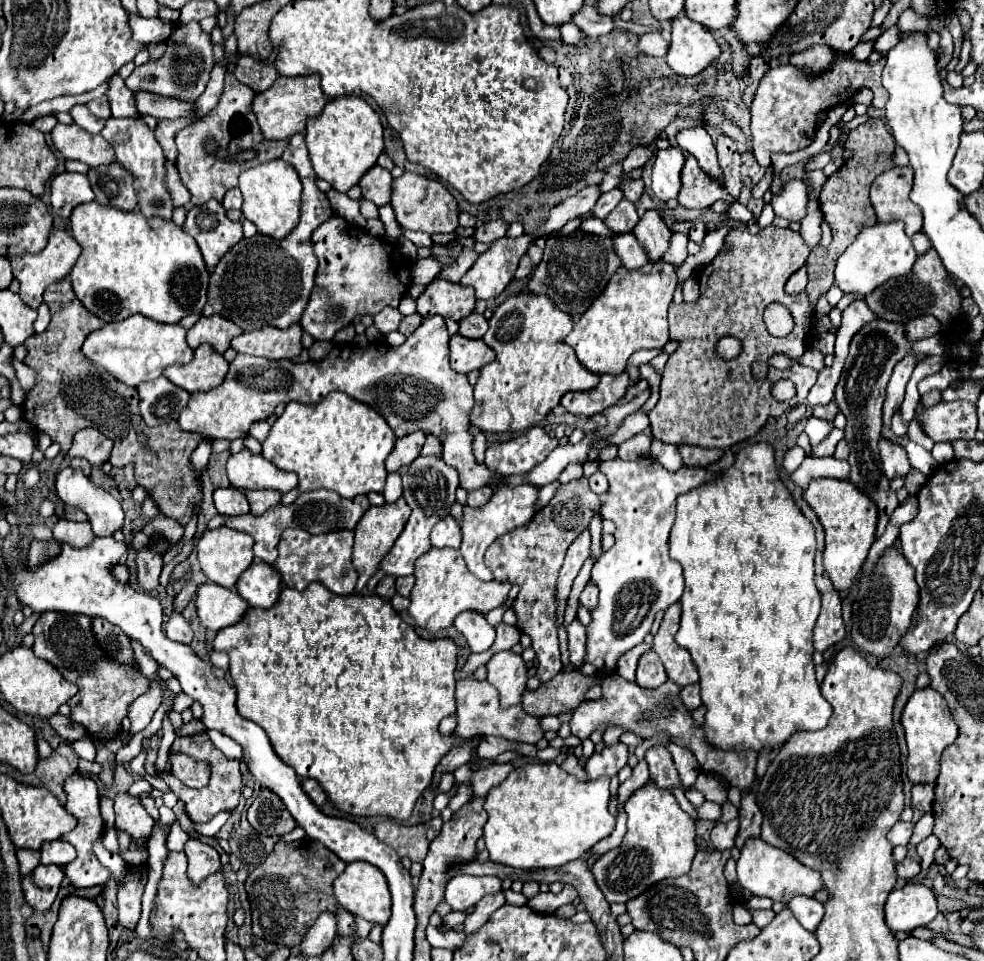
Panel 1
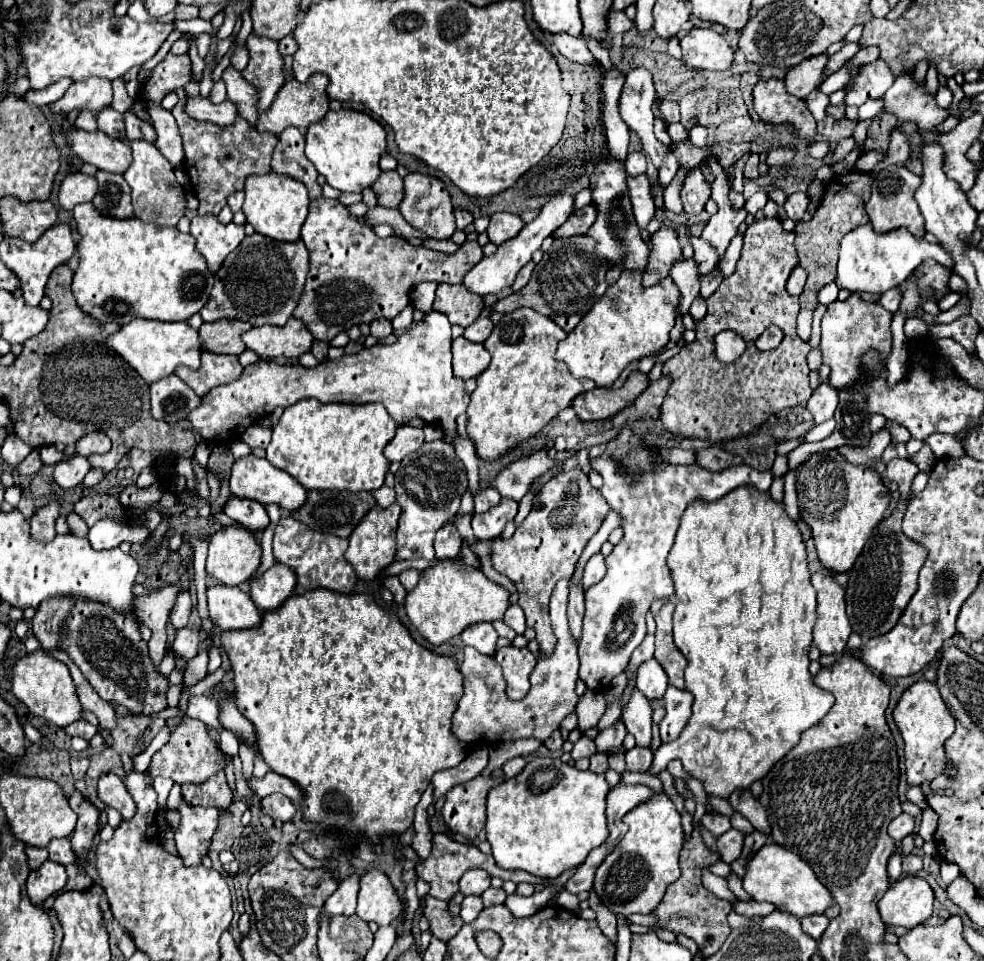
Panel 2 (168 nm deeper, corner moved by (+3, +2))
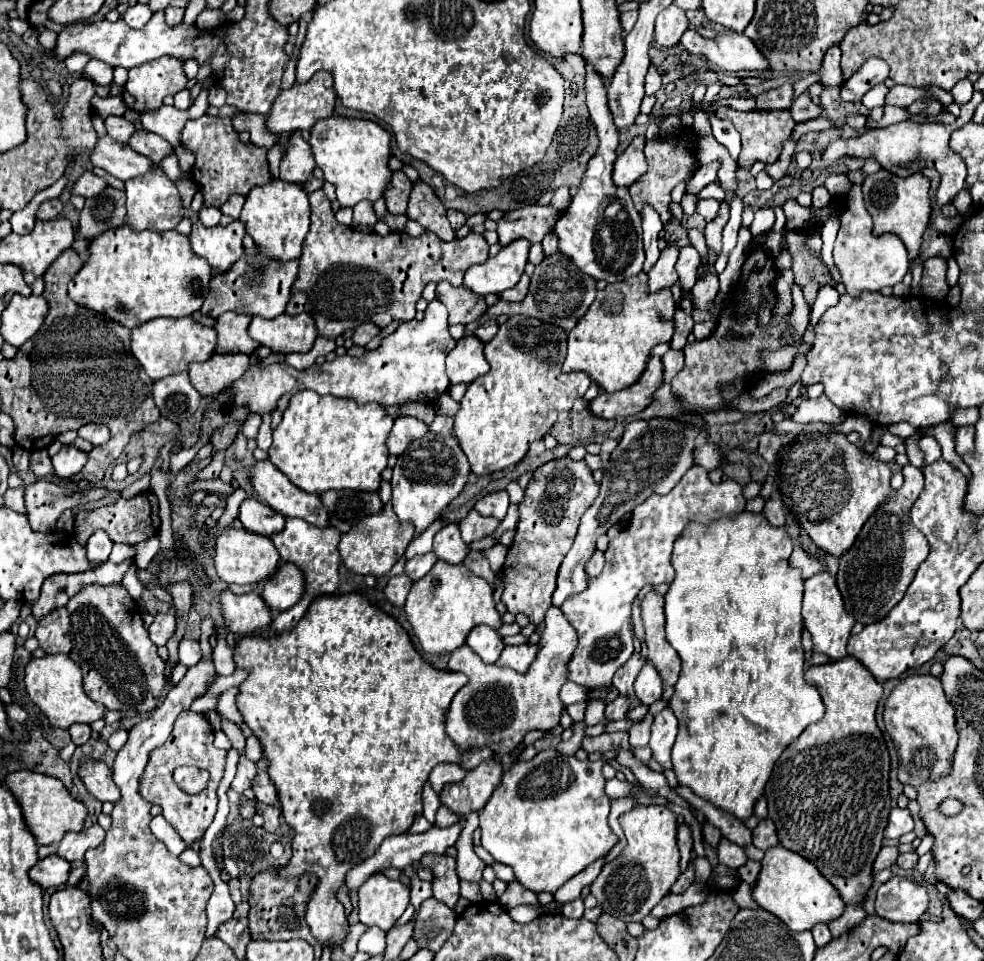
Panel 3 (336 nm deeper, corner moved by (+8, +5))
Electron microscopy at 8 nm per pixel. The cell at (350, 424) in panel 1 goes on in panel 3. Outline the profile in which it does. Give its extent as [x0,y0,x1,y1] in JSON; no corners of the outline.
[268,392,394,494]

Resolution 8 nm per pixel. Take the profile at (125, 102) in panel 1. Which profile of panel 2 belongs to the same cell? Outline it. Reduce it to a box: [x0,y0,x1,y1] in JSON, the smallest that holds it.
[123,109,155,143]

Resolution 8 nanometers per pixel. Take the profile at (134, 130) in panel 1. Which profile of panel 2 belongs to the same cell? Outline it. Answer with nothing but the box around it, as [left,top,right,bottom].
[123,141,187,227]

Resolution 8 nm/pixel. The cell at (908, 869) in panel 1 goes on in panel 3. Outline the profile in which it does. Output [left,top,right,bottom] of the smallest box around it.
[898,852,918,870]

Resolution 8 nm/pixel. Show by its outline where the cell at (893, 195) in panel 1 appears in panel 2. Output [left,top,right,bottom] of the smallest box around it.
[867,165,925,239]

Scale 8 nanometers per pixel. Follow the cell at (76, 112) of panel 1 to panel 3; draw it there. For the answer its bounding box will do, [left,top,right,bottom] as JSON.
[106,116,134,142]

